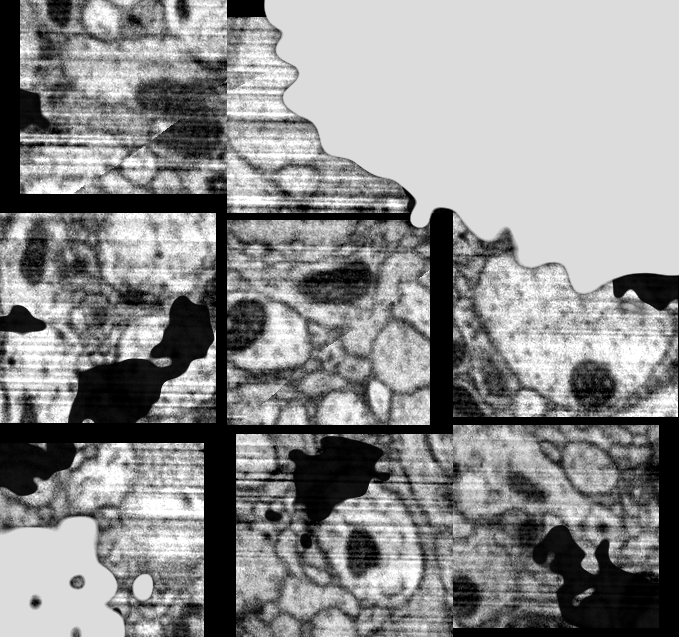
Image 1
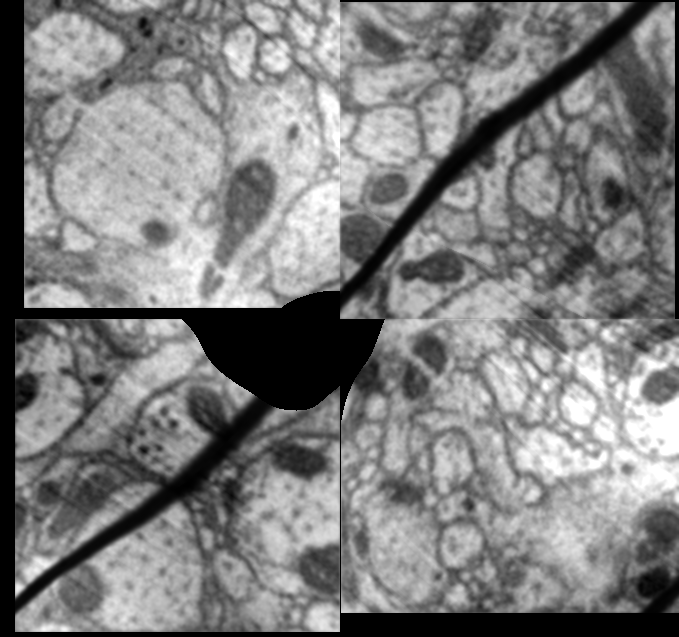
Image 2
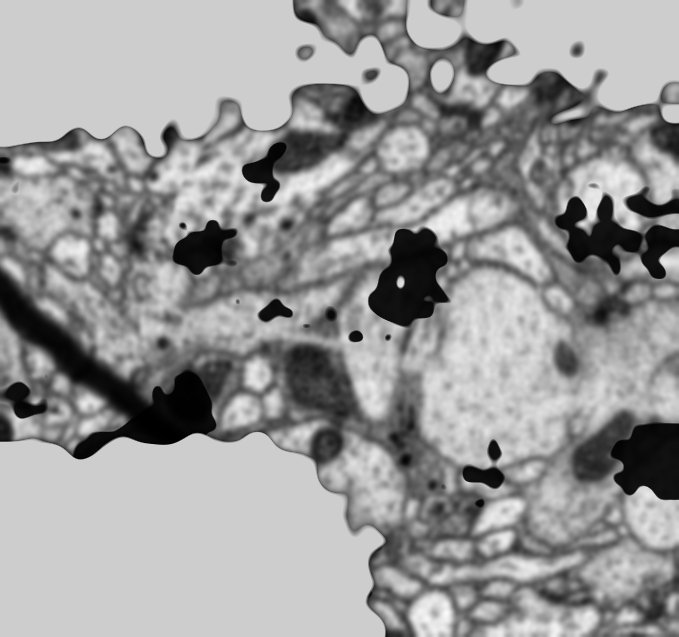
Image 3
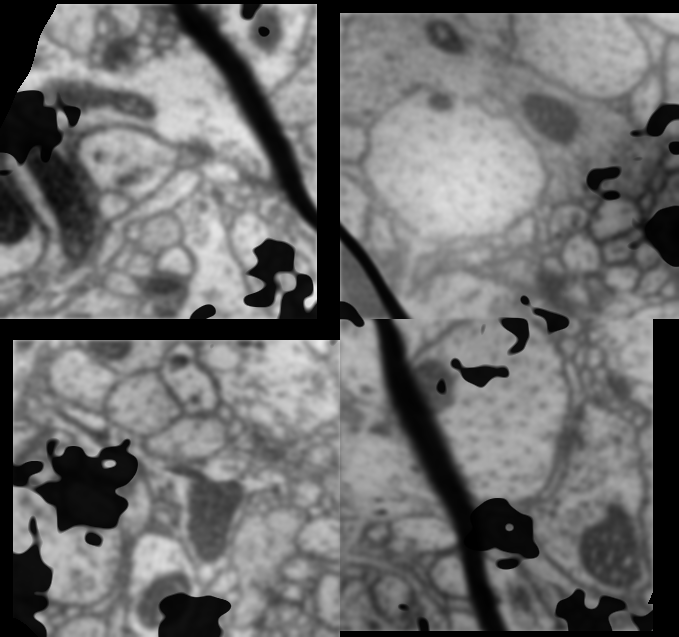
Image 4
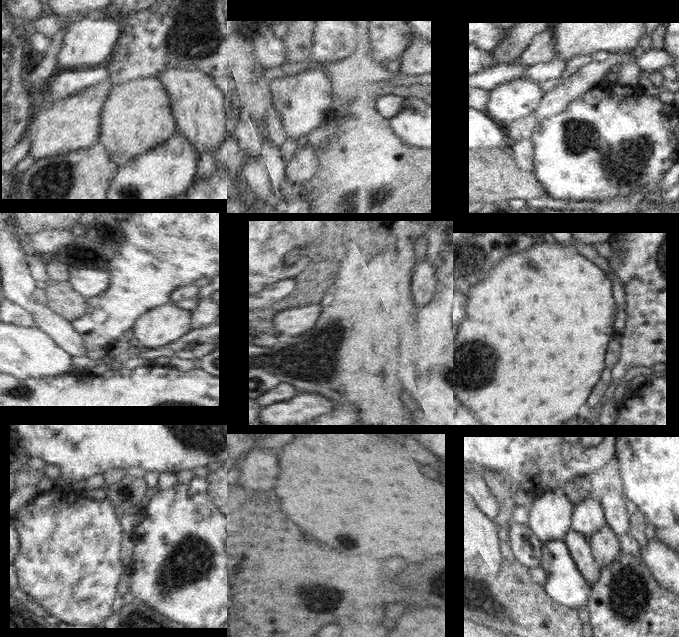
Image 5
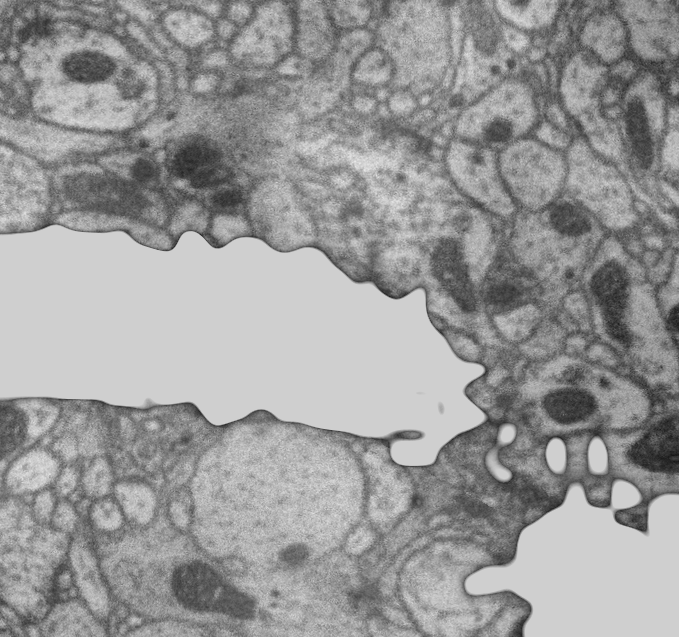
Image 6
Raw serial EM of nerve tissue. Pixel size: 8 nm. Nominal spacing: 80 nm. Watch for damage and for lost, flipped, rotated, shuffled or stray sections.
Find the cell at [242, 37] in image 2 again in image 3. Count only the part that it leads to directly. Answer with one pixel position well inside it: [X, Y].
[494, 515]

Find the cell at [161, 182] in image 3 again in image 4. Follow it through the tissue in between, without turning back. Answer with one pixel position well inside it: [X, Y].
[192, 388]

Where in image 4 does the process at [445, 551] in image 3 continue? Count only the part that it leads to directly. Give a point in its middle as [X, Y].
[619, 251]

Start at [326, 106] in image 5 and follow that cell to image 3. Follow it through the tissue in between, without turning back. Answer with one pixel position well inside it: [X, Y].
[72, 252]

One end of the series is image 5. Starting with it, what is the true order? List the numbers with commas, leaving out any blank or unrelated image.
5, 4, 1, 2, 6, 3

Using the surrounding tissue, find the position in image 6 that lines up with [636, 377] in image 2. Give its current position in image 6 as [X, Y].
[109, 46]

